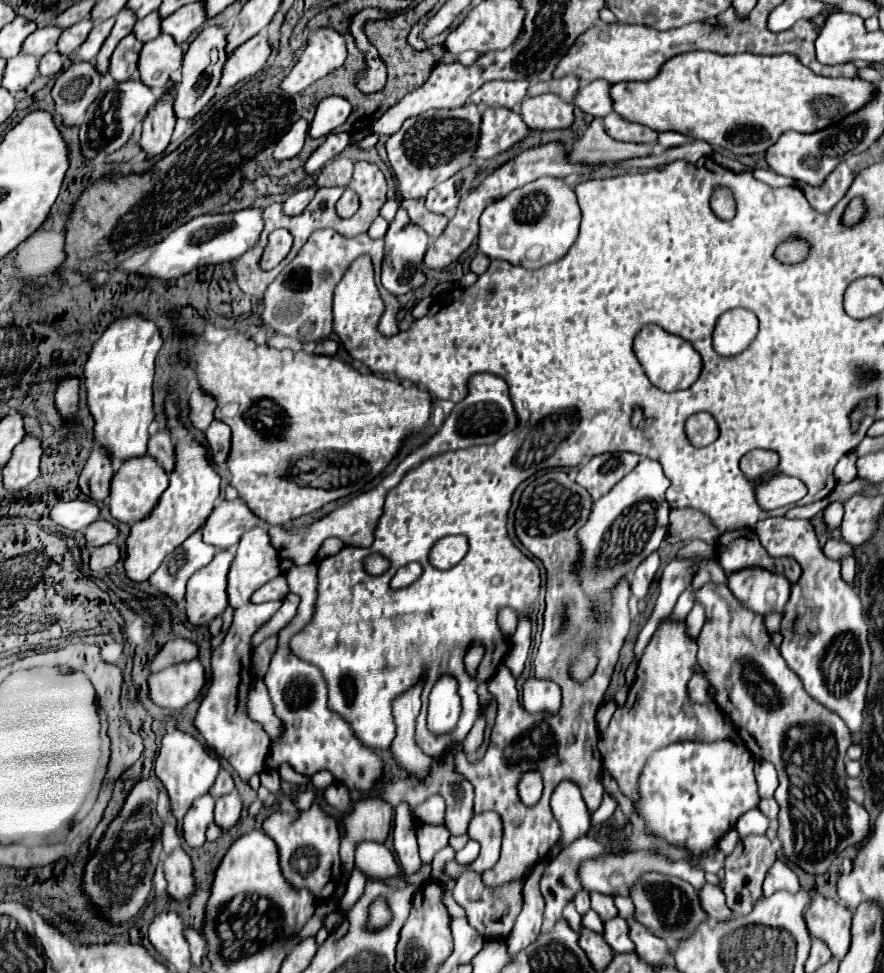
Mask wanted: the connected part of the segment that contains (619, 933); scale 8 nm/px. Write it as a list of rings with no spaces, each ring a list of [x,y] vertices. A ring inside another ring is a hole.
[[[616,916],[604,924],[604,938],[614,948],[616,954],[634,950],[634,942],[628,936],[628,922],[620,916]]]

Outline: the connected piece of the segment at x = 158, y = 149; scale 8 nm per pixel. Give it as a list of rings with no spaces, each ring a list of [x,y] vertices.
[[[170,92],[170,96],[166,96],[166,104],[156,104],[144,120],[140,148],[146,152],[146,158],[160,156],[166,150],[166,146],[170,144],[170,136],[172,136],[172,130],[176,124],[172,100],[174,100],[174,96]]]

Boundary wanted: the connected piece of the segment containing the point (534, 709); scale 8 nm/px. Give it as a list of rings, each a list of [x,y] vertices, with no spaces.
[[[528,676],[522,686],[522,700],[524,708],[530,714],[558,714],[562,704],[562,692],[560,686],[548,678],[536,678]]]

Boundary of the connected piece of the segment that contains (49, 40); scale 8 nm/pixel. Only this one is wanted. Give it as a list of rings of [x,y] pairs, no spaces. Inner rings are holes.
[[[46,26],[46,28],[38,28],[36,32],[32,32],[24,44],[22,44],[22,54],[30,54],[30,56],[44,56],[46,52],[54,50],[56,48],[56,42],[58,42],[58,36],[60,36],[60,28],[54,28],[54,26]]]

